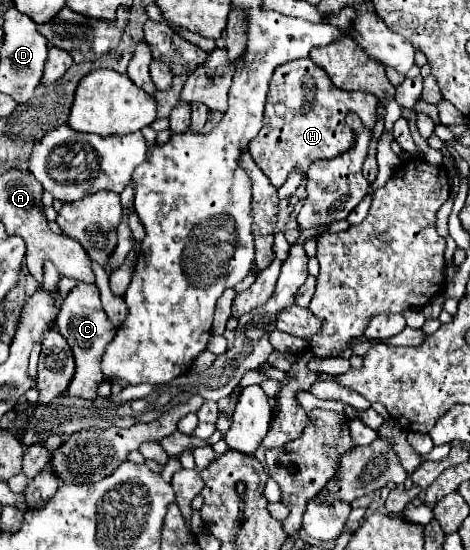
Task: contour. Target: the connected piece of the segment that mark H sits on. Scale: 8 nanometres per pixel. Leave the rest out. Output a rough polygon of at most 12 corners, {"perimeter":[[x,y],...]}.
{"perimeter":[[311,59],[279,65],[249,143],[275,187],[353,145],[347,113],[377,97],[337,89]]}

